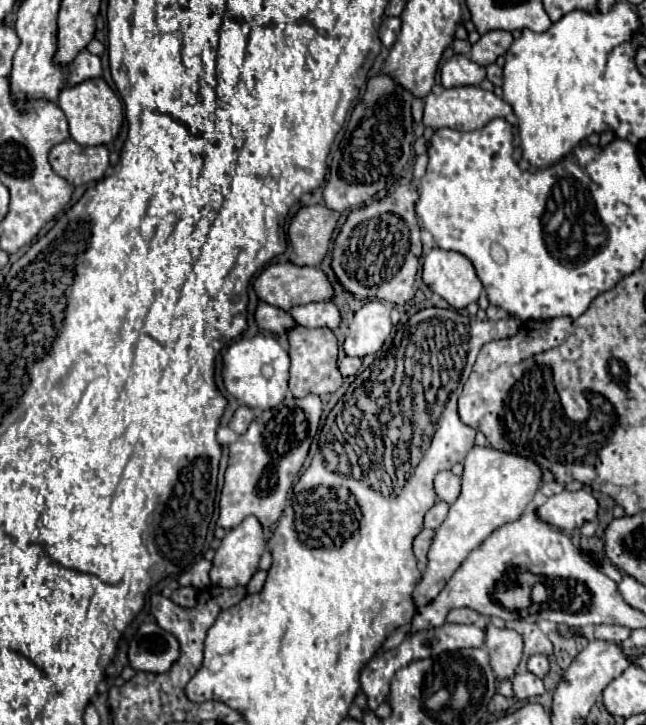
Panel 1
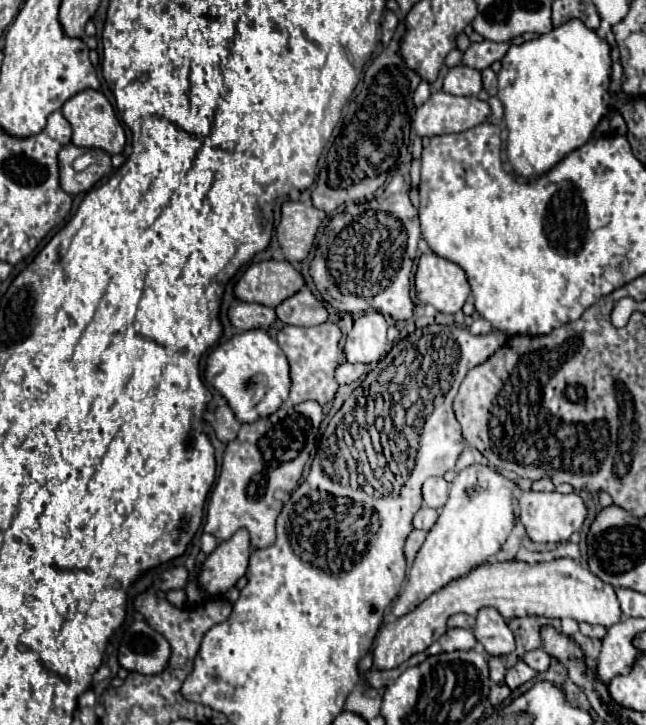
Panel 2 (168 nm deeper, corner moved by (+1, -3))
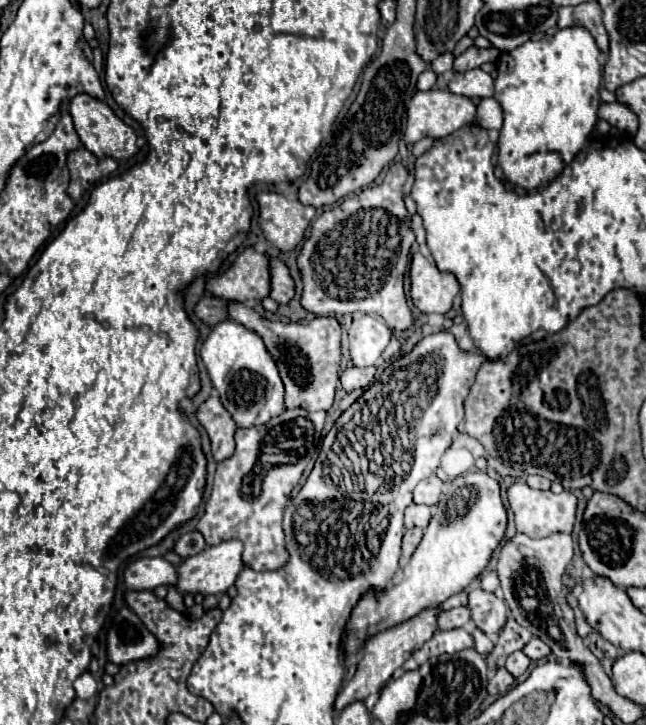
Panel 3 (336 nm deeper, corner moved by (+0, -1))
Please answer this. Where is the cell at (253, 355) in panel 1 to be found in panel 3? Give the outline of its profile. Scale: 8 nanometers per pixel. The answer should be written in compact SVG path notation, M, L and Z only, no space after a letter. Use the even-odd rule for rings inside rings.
M225 320L213 328L209 338L201 346L201 360L211 376L213 386L217 388L223 406L233 416L237 426L251 428L261 408L265 406L265 388L271 382L277 382L279 388L279 368L273 356L267 352L261 336L243 328L243 324ZM273 372L273 374L269 374ZM277 372L277 374L275 374Z

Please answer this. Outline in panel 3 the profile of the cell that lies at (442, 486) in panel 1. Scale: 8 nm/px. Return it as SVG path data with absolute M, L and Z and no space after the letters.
M433 474L425 480L421 480L413 492L413 500L415 504L427 504L427 506L435 506L441 498L441 486L443 482Z

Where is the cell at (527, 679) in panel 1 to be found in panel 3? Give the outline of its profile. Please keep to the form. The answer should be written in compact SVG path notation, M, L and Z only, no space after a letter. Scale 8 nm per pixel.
M513 652L513 654L507 658L505 668L507 668L507 672L509 672L513 678L519 678L521 674L527 672L529 664L531 664L531 660L529 660L523 652Z

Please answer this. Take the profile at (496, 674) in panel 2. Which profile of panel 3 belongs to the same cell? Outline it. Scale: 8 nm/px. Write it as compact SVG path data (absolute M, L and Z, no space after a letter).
M471 628L471 634L473 634L473 638L475 638L475 650L477 650L479 654L483 654L483 656L489 656L489 654L493 652L495 642L493 642L489 636L485 636L481 630L477 630L477 628Z

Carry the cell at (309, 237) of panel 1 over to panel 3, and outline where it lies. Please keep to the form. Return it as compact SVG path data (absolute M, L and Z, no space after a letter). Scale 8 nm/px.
M259 192L259 226L269 242L281 252L291 252L305 238L305 230L315 218L313 206L303 206L299 200L289 200L275 192Z

